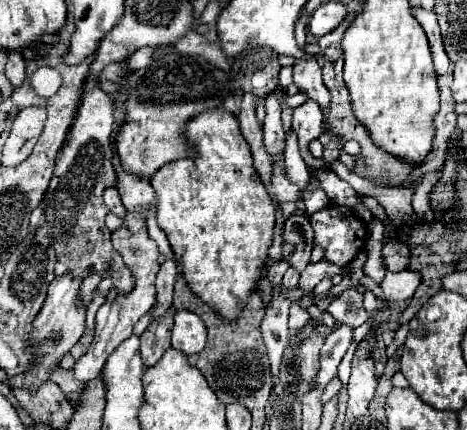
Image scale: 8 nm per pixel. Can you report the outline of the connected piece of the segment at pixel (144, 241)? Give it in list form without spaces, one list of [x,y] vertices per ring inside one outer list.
[[[135,210],[135,212],[125,212],[123,216],[123,224],[111,232],[111,242],[115,246],[115,250],[123,256],[125,266],[131,270],[133,278],[135,278],[135,286],[131,292],[125,294],[117,294],[113,300],[105,302],[95,318],[95,338],[89,346],[89,350],[75,362],[73,370],[75,370],[75,378],[81,382],[89,382],[93,378],[97,378],[103,370],[103,364],[107,360],[107,356],[123,342],[131,336],[135,322],[147,314],[153,304],[155,304],[155,276],[159,272],[159,248],[155,244],[155,240],[149,238],[147,234],[147,224],[145,224],[145,216],[143,212]]]

